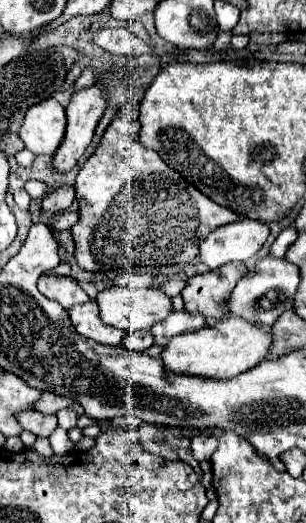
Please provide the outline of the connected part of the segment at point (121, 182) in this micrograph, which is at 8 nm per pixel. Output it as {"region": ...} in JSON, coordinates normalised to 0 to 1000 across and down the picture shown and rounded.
{"region":[[[441,184],[435,195],[415,195],[389,207],[389,218],[343,249],[310,294],[271,314],[252,333],[252,386],[258,386],[258,421],[232,440],[245,463],[245,486],[258,512],[284,520],[317,516],[389,516],[415,512],[415,501],[500,501],[500,509],[539,505],[618,505],[637,489],[650,489],[650,467],[716,432],[794,421],[788,409],[703,390],[670,371],[657,371],[637,356],[605,348],[592,333],[559,325],[507,287],[461,279],[454,272],[454,214],[448,195],[461,184]]]}

